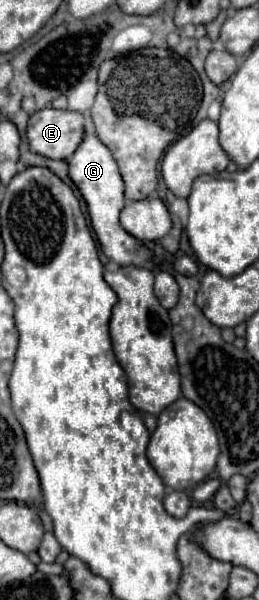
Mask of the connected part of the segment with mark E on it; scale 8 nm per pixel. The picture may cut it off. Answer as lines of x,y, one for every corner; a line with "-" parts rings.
41,109
27,123
29,149
47,159
69,161
83,139
83,115
59,109

